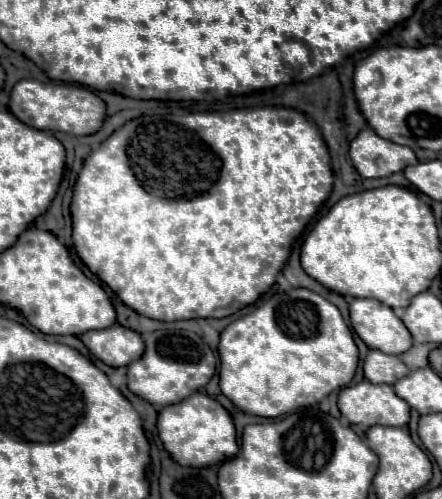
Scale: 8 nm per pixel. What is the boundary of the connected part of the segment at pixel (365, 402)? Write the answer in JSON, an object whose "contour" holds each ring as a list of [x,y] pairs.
{"contour":[[[369,380],[343,388],[339,394],[339,410],[349,424],[401,428],[409,422],[409,404],[393,392],[393,386],[371,384]]]}

